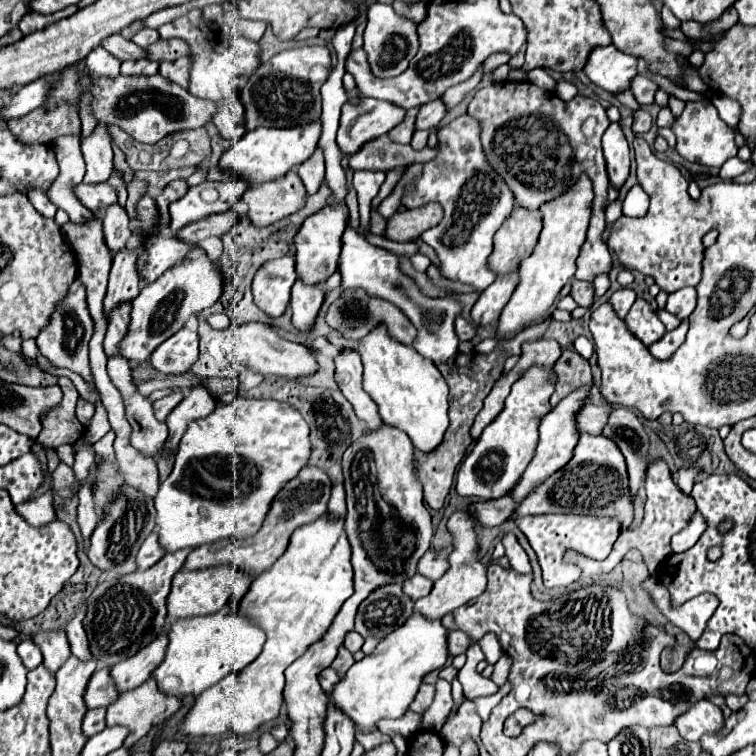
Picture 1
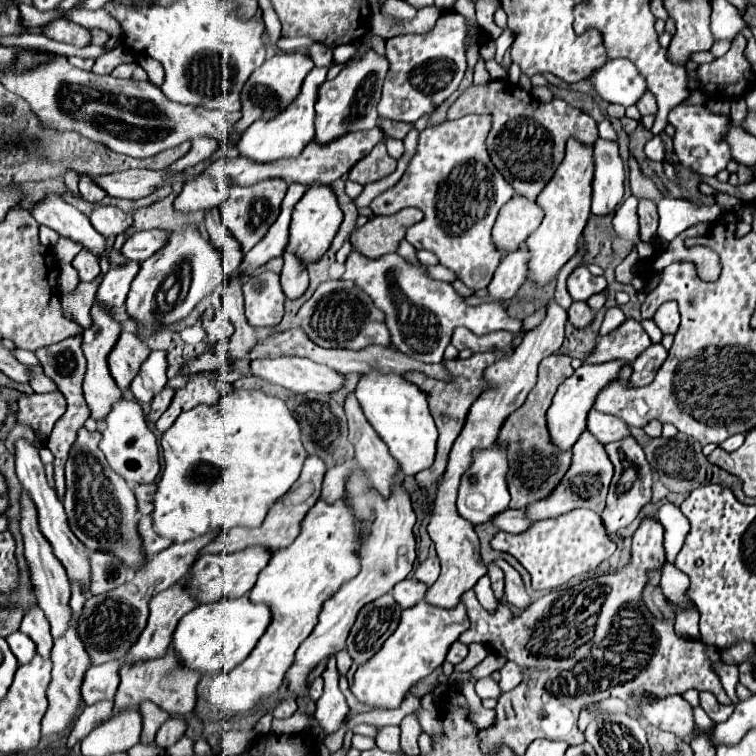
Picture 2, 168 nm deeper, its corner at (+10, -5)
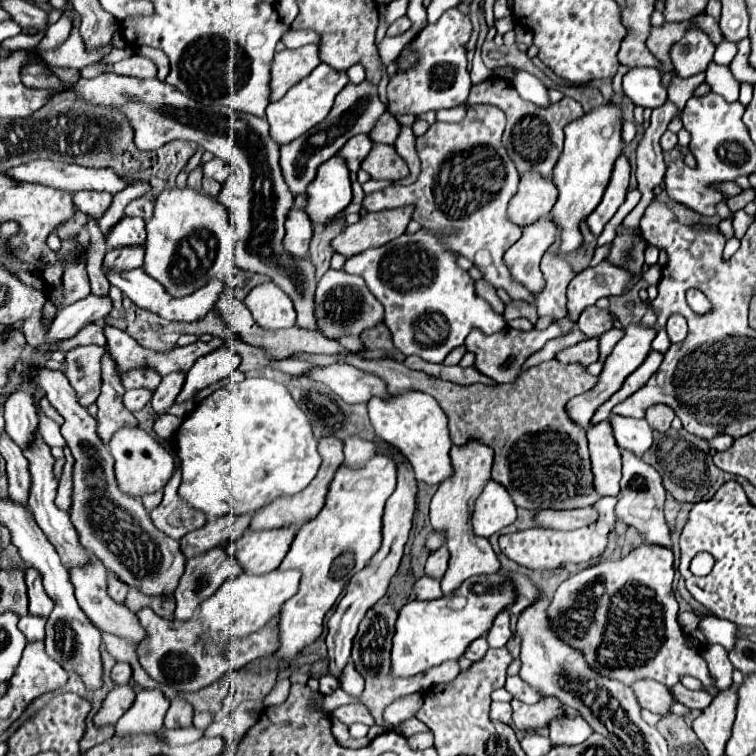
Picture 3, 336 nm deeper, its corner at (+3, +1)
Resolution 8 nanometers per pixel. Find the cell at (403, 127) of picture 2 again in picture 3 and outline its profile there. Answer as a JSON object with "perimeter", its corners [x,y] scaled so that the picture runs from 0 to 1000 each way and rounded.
{"perimeter":[[[507,149],[499,160],[499,165],[493,168],[493,173],[488,176],[488,181],[496,187],[496,189],[515,189],[520,192],[525,179],[530,173],[530,163],[517,152],[517,149]]]}

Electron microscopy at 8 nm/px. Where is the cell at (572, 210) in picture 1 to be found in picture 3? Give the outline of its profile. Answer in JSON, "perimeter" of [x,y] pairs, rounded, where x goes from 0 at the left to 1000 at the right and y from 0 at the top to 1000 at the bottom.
{"perimeter":[[[811,139],[790,142],[769,157],[747,168],[747,197],[731,224],[731,242],[739,253],[737,269],[729,279],[729,292],[739,300],[739,337],[763,332],[771,324],[769,292],[792,271],[798,253],[806,242],[811,216],[821,202],[821,144]]]}

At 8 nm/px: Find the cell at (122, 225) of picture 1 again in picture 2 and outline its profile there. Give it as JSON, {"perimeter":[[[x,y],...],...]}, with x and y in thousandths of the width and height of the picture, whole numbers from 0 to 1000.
{"perimeter":[[[106,332],[98,343],[95,343],[95,353],[103,358],[103,369],[106,372],[122,372],[130,366],[132,361],[132,348],[130,343],[124,343],[124,337],[119,337],[116,332]]]}

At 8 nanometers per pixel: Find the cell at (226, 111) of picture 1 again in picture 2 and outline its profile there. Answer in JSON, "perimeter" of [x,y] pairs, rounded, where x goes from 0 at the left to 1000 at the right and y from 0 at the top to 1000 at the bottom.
{"perimeter":[[[257,184],[254,187],[254,200],[249,205],[243,205],[241,210],[235,210],[233,216],[228,216],[220,226],[225,231],[230,229],[241,229],[246,226],[249,221],[257,221],[259,216],[275,210],[278,205],[283,205],[288,200],[288,189],[283,189],[283,184]]]}

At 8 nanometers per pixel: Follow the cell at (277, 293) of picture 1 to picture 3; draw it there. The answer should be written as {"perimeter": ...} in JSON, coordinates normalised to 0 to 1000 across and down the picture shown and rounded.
{"perimeter":[[[358,372],[335,380],[324,393],[324,403],[332,411],[337,427],[348,435],[380,435],[390,430],[388,398]]]}

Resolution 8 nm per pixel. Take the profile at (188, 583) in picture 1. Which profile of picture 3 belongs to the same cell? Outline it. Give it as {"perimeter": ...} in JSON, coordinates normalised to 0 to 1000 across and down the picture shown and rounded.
{"perimeter":[[[393,697],[356,700],[356,702],[324,702],[321,710],[300,721],[300,729],[319,747],[321,758],[356,758],[369,750],[380,726],[393,705]]]}

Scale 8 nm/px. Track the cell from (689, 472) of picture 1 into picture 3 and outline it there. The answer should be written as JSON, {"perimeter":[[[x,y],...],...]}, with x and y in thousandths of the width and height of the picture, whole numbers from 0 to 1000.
{"perimeter":[[[935,730],[923,731],[913,745],[913,754],[921,762],[935,761],[943,747],[944,738]]]}

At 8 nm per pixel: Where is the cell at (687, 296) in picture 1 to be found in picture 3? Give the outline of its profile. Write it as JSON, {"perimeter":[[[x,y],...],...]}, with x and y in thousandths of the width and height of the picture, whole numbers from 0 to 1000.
{"perimeter":[[[890,414],[890,417],[885,419],[880,435],[882,435],[882,440],[885,440],[888,454],[898,454],[898,451],[903,451],[903,448],[909,446],[909,425],[906,425],[906,419],[901,419],[898,414]]]}

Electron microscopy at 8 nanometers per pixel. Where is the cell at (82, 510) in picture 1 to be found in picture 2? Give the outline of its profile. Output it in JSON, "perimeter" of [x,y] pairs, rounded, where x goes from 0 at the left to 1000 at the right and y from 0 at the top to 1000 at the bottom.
{"perimeter":[[[98,771],[95,776],[95,790],[93,790],[93,806],[95,806],[95,819],[93,819],[93,835],[87,835],[82,843],[77,843],[71,848],[71,856],[69,856],[69,864],[66,864],[66,872],[69,872],[69,903],[63,909],[63,940],[56,951],[56,970],[58,972],[66,972],[66,970],[79,970],[82,964],[87,964],[103,938],[103,930],[106,930],[106,903],[108,903],[108,896],[119,880],[116,874],[116,864],[114,858],[108,856],[108,848],[103,843],[103,813],[108,808],[108,800],[114,795],[114,787],[108,787],[108,776],[103,776],[103,771]]]}

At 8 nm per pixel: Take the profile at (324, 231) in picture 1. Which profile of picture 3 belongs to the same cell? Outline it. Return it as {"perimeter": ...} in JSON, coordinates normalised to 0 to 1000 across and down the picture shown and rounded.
{"perimeter":[[[438,208],[419,224],[414,245],[409,245],[403,282],[414,298],[438,295],[464,269],[462,224],[454,210]]]}

